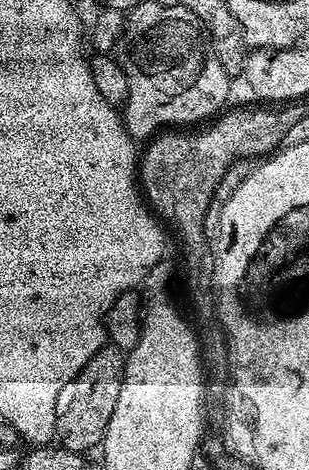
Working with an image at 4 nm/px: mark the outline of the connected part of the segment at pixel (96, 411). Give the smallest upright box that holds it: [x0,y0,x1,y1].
[55,345,126,453]

